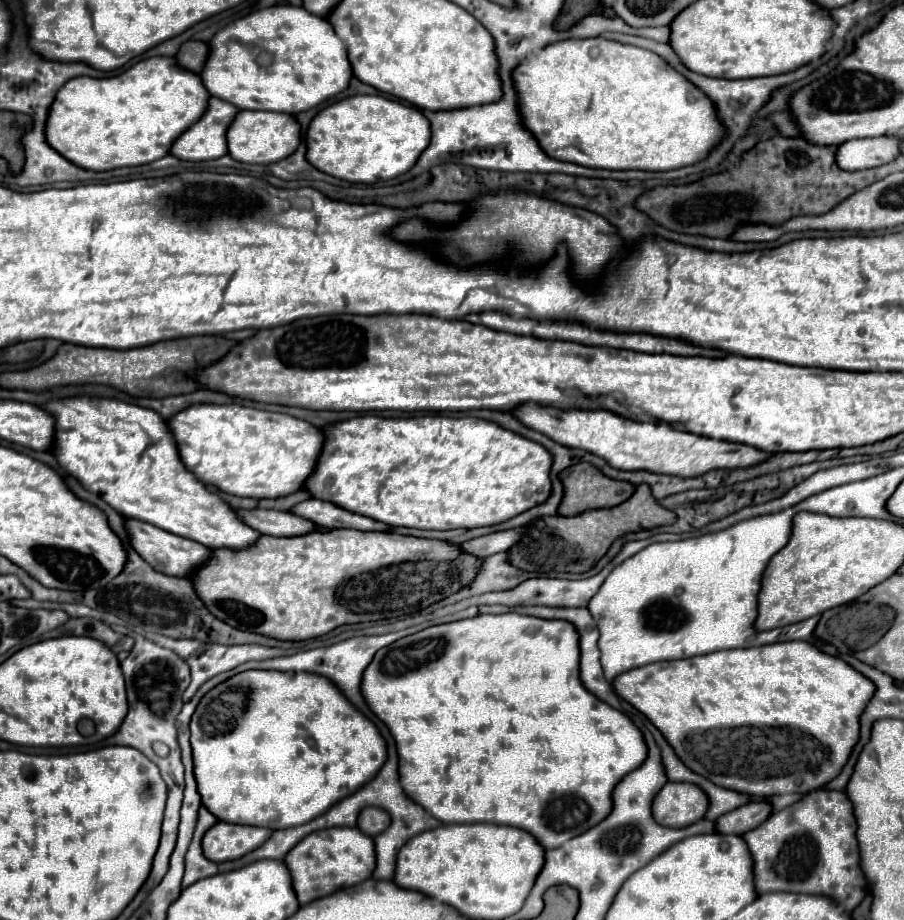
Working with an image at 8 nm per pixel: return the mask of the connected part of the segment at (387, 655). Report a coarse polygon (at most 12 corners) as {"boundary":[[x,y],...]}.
{"boundary":[[518,613],[382,647],[362,695],[442,823],[546,849],[648,757]]}

